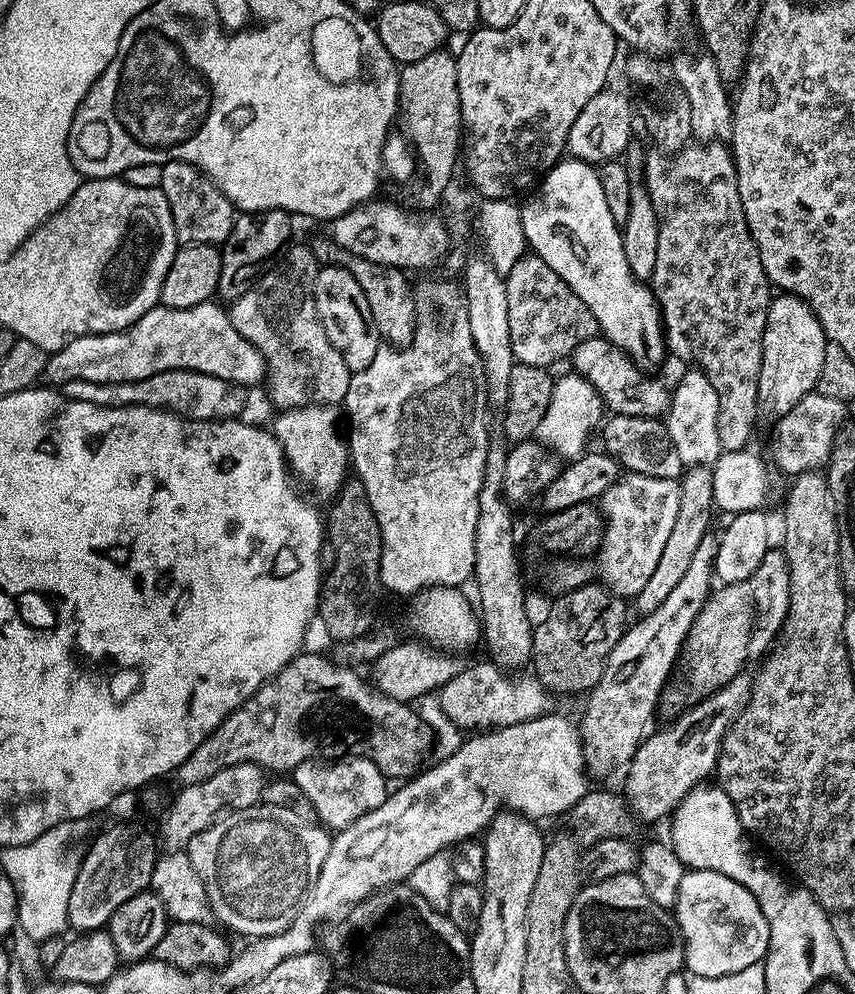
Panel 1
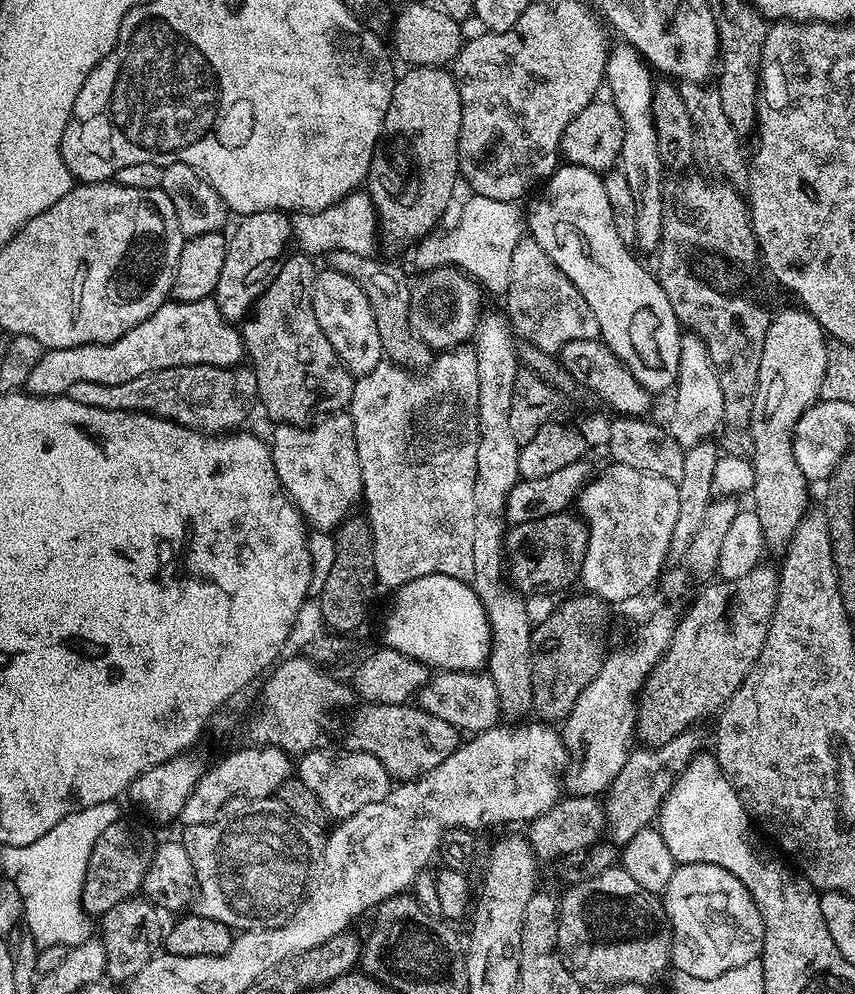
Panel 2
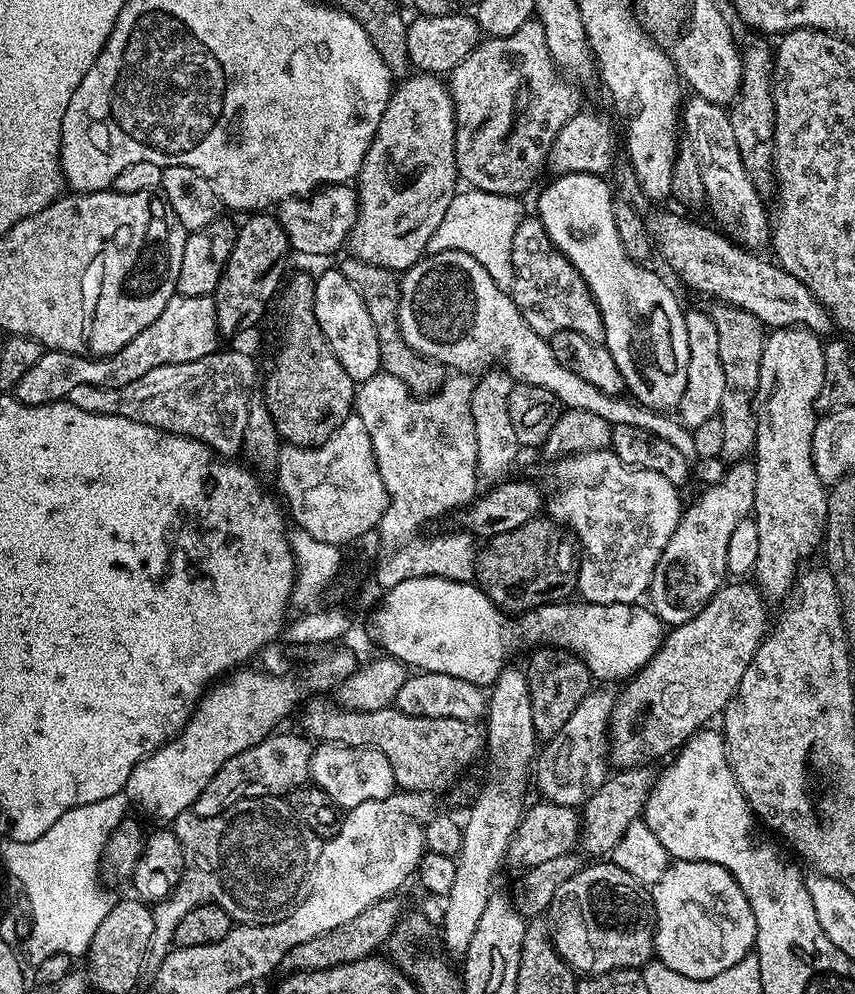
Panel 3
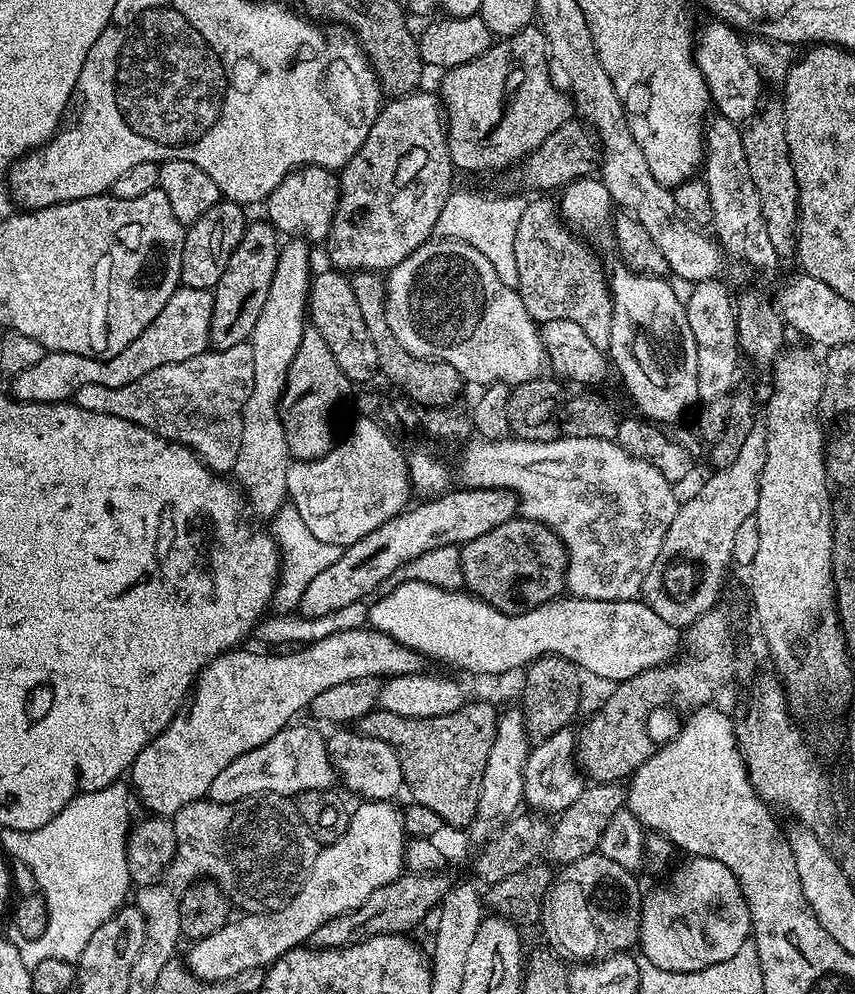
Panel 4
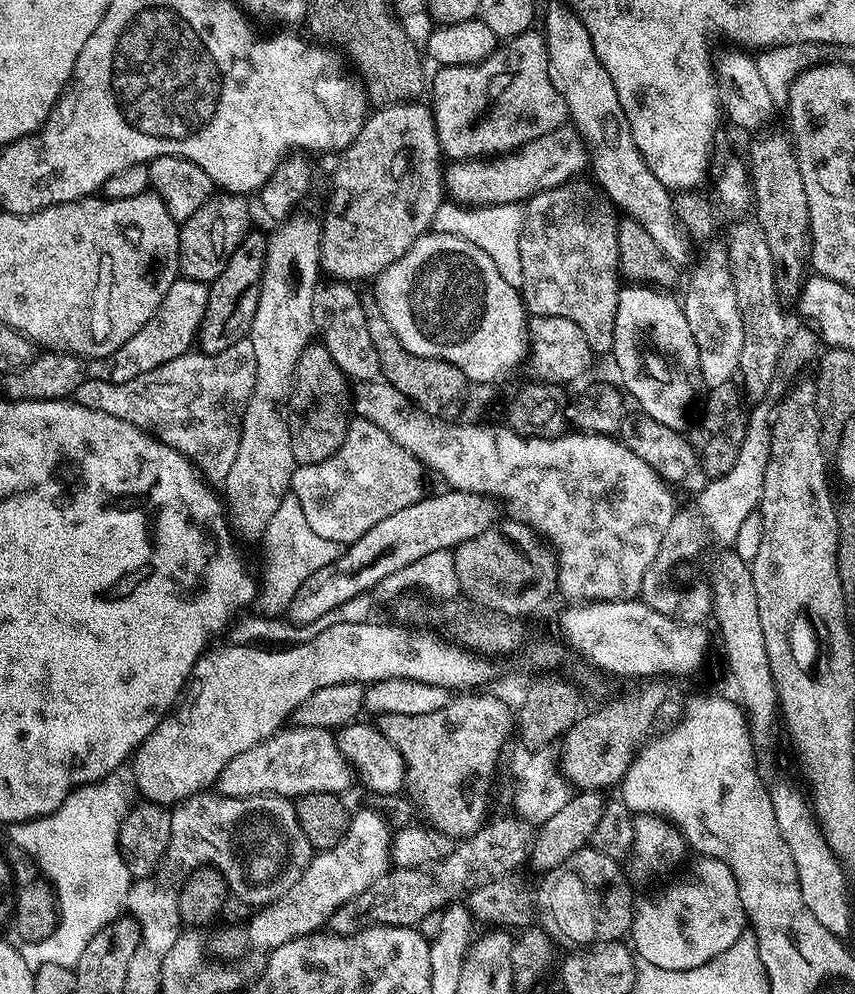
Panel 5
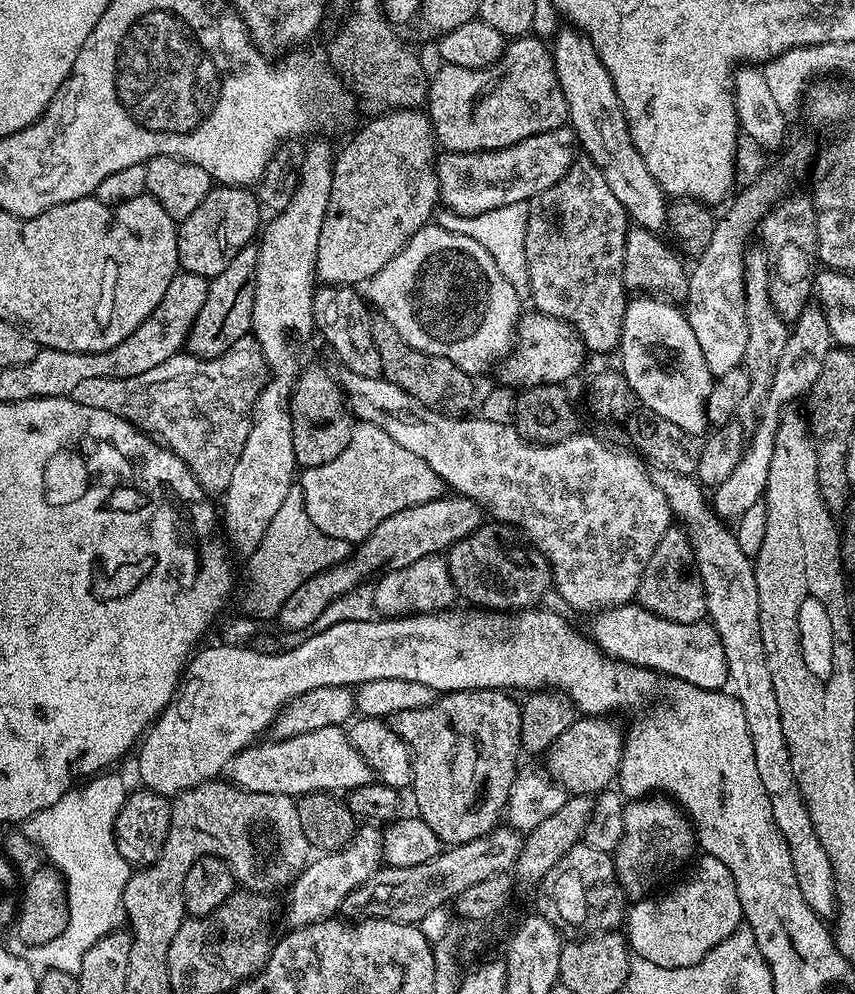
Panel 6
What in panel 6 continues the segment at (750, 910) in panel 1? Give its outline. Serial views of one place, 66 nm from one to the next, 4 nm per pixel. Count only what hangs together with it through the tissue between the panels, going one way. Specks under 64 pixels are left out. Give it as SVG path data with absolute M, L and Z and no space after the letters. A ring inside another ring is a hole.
M707 854L701 855L701 857L700 861L698 861L699 859L695 861L695 864L697 863L696 869L694 869L693 872L673 890L673 892L668 892L665 896L656 896L660 894L649 895L643 900L635 901L635 903L627 909L626 929L628 928L628 932L626 931L626 939L630 945L631 951L635 953L639 959L645 960L646 962L654 962L654 966L666 966L667 968L685 968L686 966L694 966L703 956L710 954L710 950L714 950L714 946L718 946L718 944L726 938L737 935L738 930L736 930L736 927L741 927L744 911L738 902L738 890L734 886L734 878L731 876L730 870L726 870L726 866L722 866L722 862L718 862L718 858L714 858Z

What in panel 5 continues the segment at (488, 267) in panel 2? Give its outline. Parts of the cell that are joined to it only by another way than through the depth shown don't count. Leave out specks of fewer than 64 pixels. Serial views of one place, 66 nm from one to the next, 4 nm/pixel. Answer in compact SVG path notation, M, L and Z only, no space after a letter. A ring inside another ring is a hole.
M448 198L440 203L432 219L431 231L454 234L466 242L474 242L478 250L490 254L490 262L498 266L498 274L518 290L523 289L522 260L518 255L518 242L522 234L524 204L489 204L487 206L465 206Z

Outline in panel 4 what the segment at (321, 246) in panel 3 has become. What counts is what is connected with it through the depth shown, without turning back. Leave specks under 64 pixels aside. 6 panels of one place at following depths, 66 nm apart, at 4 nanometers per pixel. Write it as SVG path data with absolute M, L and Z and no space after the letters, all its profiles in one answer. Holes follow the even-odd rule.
M299 168L287 176L271 192L266 201L266 219L276 231L288 238L299 238L305 242L327 241L332 229L332 219L340 202L340 177L326 168Z

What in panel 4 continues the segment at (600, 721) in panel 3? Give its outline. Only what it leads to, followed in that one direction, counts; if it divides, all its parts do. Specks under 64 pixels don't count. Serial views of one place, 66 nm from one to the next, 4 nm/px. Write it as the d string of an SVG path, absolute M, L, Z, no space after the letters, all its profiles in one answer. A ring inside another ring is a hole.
M571 727L558 730L558 734L550 734L550 738L535 745L528 753L524 767L524 804L532 807L529 809L537 813L562 813L574 806L574 802L578 802L578 798L584 792L586 780L576 755L578 736L572 731Z

